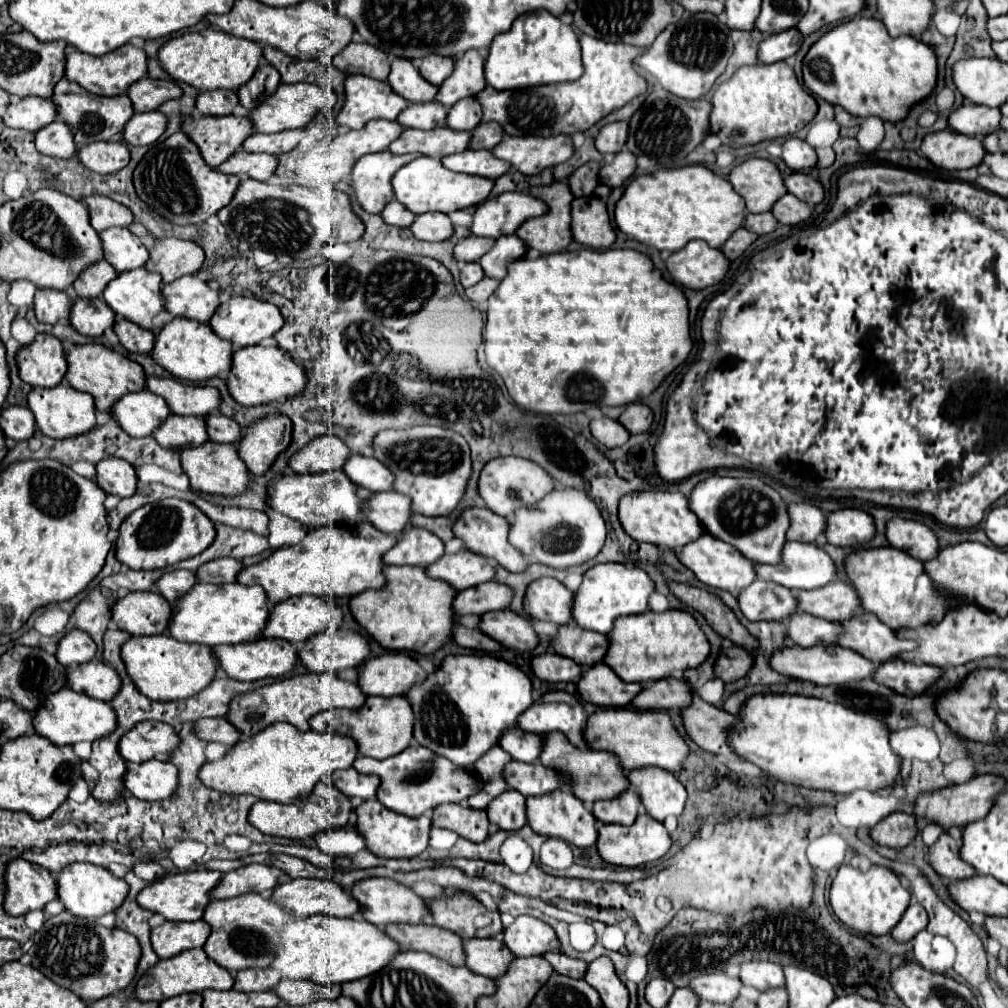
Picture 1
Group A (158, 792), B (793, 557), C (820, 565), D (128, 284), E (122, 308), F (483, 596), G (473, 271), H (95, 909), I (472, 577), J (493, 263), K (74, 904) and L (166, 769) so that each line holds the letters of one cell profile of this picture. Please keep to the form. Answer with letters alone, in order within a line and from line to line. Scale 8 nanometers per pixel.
A L
B C
D E
F
G
H K
I
J

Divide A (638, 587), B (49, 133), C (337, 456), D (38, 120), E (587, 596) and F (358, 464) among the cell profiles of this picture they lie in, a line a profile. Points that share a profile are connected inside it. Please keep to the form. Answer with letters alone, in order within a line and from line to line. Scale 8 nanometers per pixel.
A E
B
C
D
F

